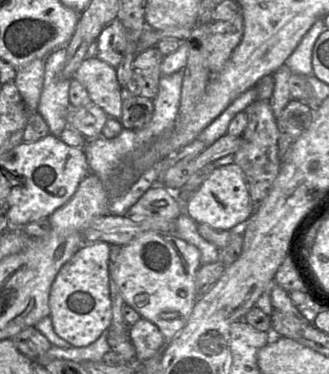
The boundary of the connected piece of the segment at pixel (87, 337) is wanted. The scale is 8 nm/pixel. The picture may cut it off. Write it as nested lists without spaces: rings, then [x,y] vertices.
[[[98,241],[79,249],[57,274],[49,295],[50,317],[56,334],[72,347],[86,347],[106,333],[112,323],[109,287],[111,245]]]

